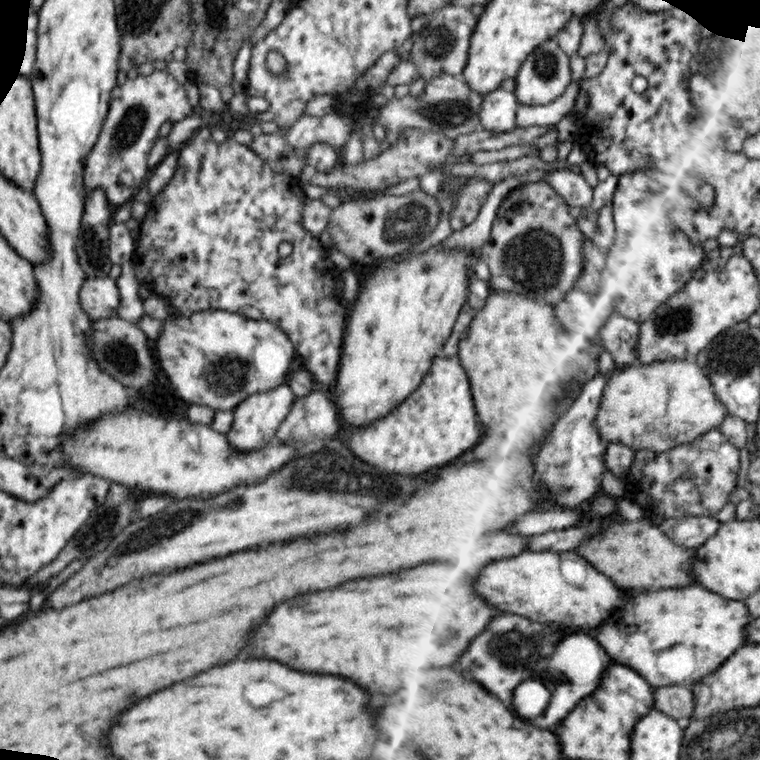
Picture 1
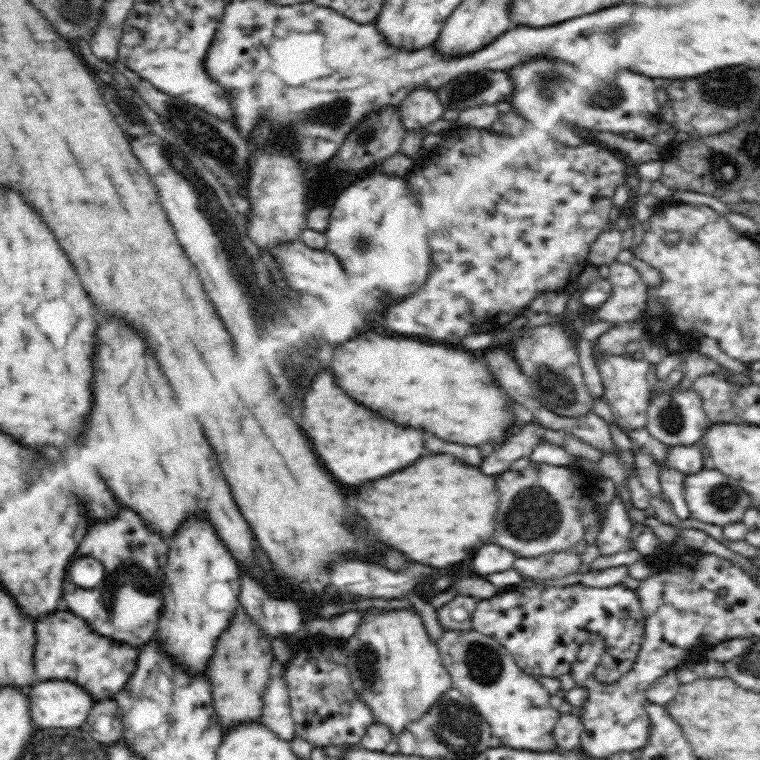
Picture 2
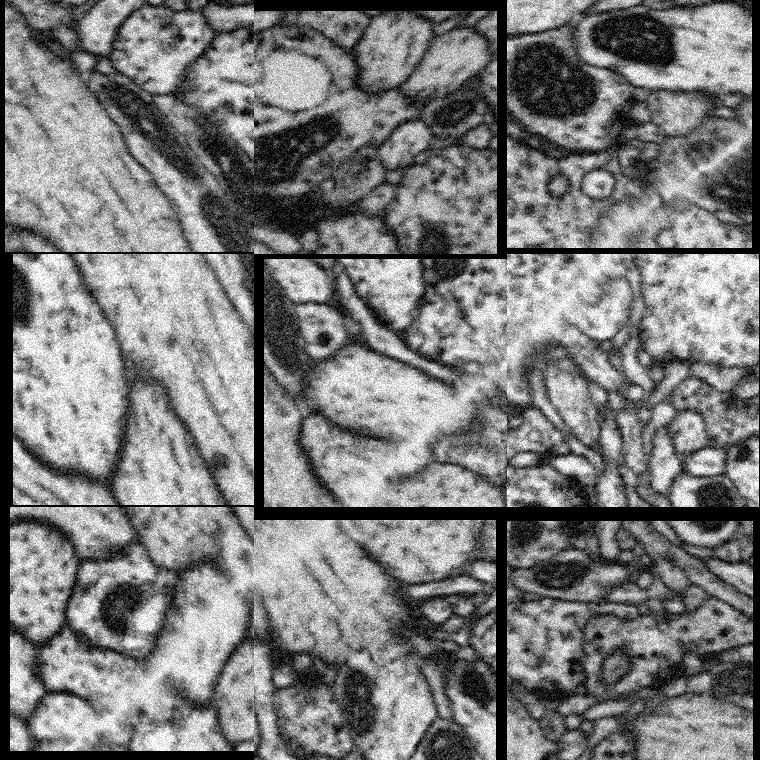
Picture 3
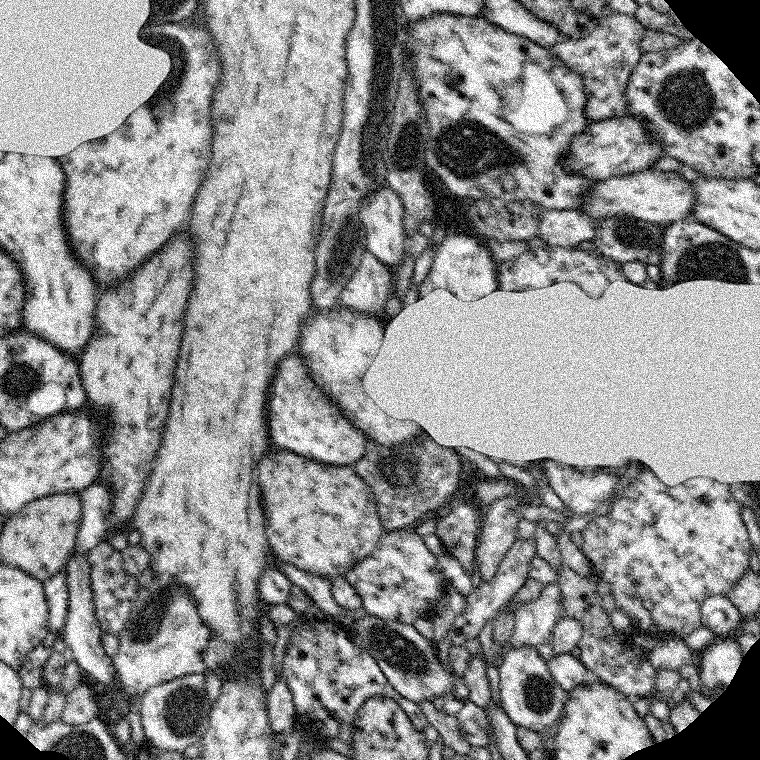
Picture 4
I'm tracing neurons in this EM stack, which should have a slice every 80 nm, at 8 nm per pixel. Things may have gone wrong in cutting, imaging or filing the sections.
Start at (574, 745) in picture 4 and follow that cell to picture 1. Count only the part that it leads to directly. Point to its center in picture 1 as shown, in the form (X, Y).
(529, 9)

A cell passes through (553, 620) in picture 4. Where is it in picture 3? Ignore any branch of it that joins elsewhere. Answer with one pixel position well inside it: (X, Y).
(665, 461)

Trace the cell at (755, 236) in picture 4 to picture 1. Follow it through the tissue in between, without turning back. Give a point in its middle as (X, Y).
(8, 131)

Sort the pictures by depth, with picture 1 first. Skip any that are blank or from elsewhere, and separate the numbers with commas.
1, 2, 3, 4

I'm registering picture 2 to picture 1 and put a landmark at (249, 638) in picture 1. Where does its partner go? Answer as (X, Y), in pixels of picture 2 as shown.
(107, 294)

